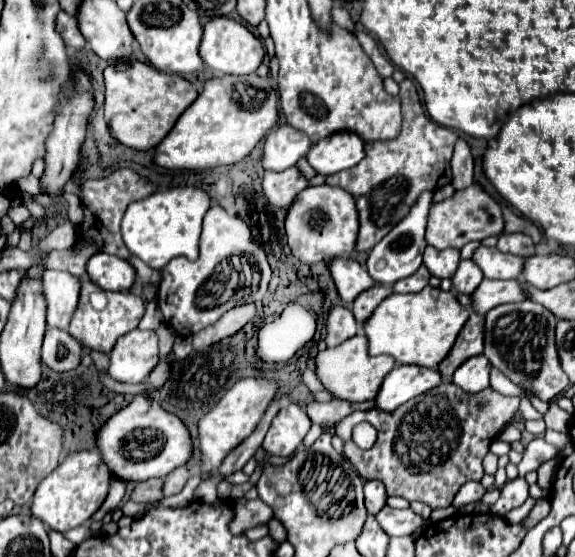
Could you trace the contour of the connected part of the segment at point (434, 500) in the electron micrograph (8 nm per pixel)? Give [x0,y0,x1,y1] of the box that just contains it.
[336,382,520,508]

